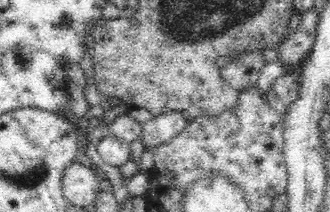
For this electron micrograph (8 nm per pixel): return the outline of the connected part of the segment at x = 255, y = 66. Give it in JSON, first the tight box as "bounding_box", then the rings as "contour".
{"bounding_box":[220,50,265,91],"contour":[[[262,50],[243,52],[233,57],[227,66],[221,68],[220,75],[228,85],[241,91],[258,83],[259,73],[265,64]]]}

